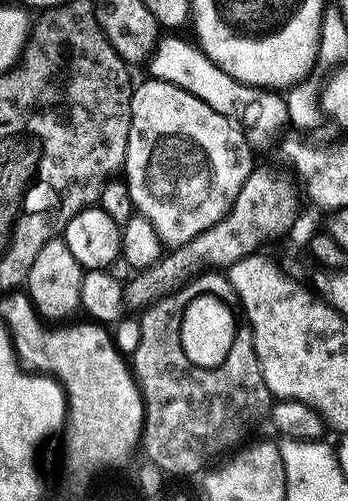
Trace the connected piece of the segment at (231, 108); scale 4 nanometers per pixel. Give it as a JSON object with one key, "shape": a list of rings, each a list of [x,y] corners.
{"shape":[[[165,34],[158,39],[147,61],[148,75],[154,80],[171,82],[171,86],[179,86],[187,90],[187,94],[195,94],[195,98],[207,102],[211,110],[223,114],[223,118],[239,125],[250,148],[260,150],[271,147],[276,142],[277,135],[289,124],[284,95],[277,90],[240,84],[238,80],[231,78],[231,74],[219,70],[219,66],[215,66],[211,58],[207,58],[204,50],[197,47],[192,39],[184,40],[177,35],[181,34]]]}

